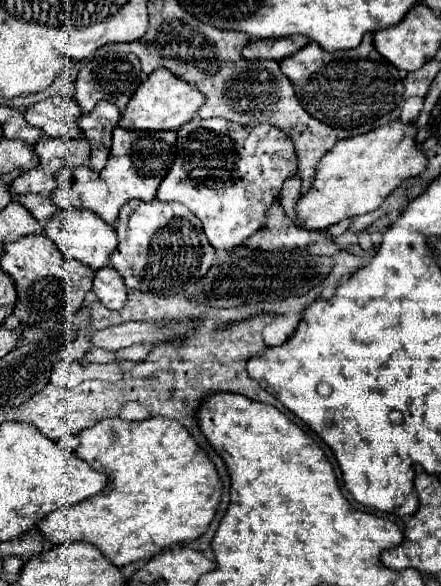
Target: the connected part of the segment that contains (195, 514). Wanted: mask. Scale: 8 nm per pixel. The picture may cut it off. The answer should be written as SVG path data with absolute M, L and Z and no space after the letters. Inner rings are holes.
M155 416L141 422L139 420L131 422L123 418L101 420L79 434L77 456L85 460L91 468L105 472L109 476L107 488L95 498L89 498L73 508L51 512L39 522L37 528L53 544L71 540L93 544L117 566L125 566L143 558L149 560L171 544L197 540L207 532L221 502L223 482L221 476L217 474L213 460L191 438L187 428L183 428L181 422L171 418Z

